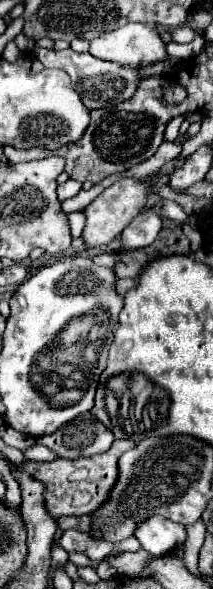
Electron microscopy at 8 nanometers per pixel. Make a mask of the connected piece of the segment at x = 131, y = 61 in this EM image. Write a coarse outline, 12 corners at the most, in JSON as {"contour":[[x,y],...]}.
{"contour":[[126,24],[90,42],[90,54],[144,68],[166,58],[148,24]]}

